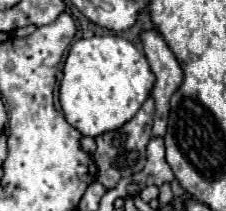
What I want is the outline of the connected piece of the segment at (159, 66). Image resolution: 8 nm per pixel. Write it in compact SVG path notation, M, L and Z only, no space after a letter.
M143 32L141 40L143 40L145 56L149 60L149 68L155 74L155 88L151 90L151 96L155 100L157 112L153 118L151 136L163 138L167 128L167 118L169 118L169 100L183 82L183 70L161 34Z

